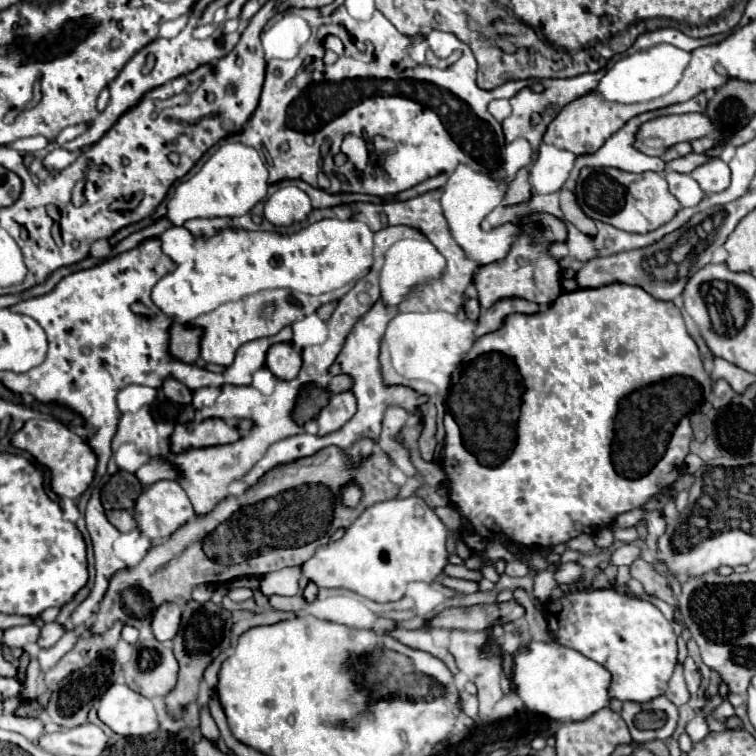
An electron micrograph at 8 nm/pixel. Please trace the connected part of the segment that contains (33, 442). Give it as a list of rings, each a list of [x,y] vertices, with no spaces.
[[[55,419],[25,421],[25,425],[19,431],[11,433],[9,443],[17,449],[31,453],[41,465],[45,465],[51,471],[51,491],[61,497],[69,497],[69,499],[77,501],[95,477],[97,457],[91,451],[91,447],[87,445],[87,441],[83,437],[71,433],[63,423],[59,423]]]

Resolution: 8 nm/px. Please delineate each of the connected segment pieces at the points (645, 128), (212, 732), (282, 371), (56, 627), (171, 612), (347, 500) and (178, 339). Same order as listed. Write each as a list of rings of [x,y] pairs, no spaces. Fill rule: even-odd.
[[[703,113],[657,117],[643,123],[635,135],[635,149],[645,155],[661,157],[671,145],[681,141],[693,141],[713,133],[713,125]]]
[[[209,705],[201,707],[201,735],[211,739],[213,743],[219,739],[219,729],[217,729],[211,713],[209,713]]]
[[[275,343],[267,351],[265,367],[269,367],[269,371],[277,375],[277,379],[291,381],[301,369],[301,353],[295,351],[291,343]]]
[[[45,623],[43,627],[41,627],[41,635],[39,635],[39,639],[37,639],[37,645],[39,647],[51,647],[51,645],[55,645],[55,641],[59,641],[59,637],[65,633],[65,629],[63,629],[63,625],[59,625],[59,623]]]
[[[163,603],[153,615],[153,633],[159,641],[169,641],[177,635],[181,623],[181,609],[175,603]]]
[[[351,483],[343,489],[343,503],[347,507],[355,507],[359,503],[359,499],[361,499],[361,489],[355,483]]]
[[[173,323],[171,325],[171,355],[185,361],[185,363],[195,363],[199,359],[199,341],[201,341],[201,331],[193,331],[189,325],[183,323]]]

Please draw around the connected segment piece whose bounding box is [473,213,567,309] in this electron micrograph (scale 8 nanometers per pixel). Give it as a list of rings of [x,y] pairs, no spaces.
[[[547,213],[529,215],[519,225],[523,229],[523,235],[513,243],[509,255],[497,263],[479,267],[473,277],[477,299],[483,309],[489,309],[493,303],[505,297],[521,297],[527,301],[535,301],[539,305],[551,305],[561,295],[561,285],[559,285],[561,269],[557,261],[547,255],[547,247],[553,241],[565,241],[567,237],[565,225]]]

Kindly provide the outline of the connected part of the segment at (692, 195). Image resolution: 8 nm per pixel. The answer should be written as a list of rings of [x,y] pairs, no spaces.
[[[669,171],[665,175],[665,179],[669,183],[669,191],[677,197],[681,207],[695,207],[705,197],[705,193],[701,191],[701,187],[697,185],[697,181],[691,175],[681,175],[681,173]]]

